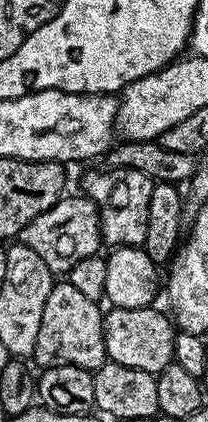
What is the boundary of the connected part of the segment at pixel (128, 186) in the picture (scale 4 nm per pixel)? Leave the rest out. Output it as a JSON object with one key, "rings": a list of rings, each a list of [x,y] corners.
{"rings":[[[108,167],[103,170],[90,172],[82,187],[83,194],[94,201],[100,214],[101,240],[112,249],[143,247],[146,241],[146,217],[150,213],[152,179],[132,168]]]}

